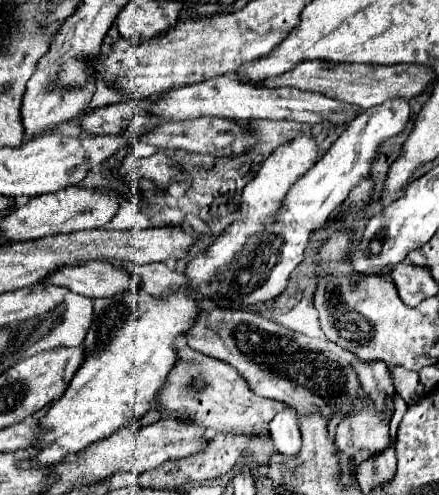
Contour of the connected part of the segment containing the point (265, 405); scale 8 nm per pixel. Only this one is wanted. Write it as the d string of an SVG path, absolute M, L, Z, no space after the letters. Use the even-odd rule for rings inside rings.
M179 348L177 364L169 372L165 388L161 388L157 402L163 408L163 414L177 412L181 418L191 418L193 422L201 424L203 428L213 428L217 432L241 432L245 436L257 436L263 440L269 438L269 432L267 430L257 432L257 424L261 424L261 422L269 424L277 412L283 412L285 408L289 408L279 400L257 396L249 388L249 384L245 384L245 380L241 380L241 374L233 366L229 366L217 358L205 356L201 352L195 352L191 348ZM193 380L203 380L207 384L205 390L201 390L199 394L189 392L189 384ZM171 382L173 382L173 408L171 408Z

